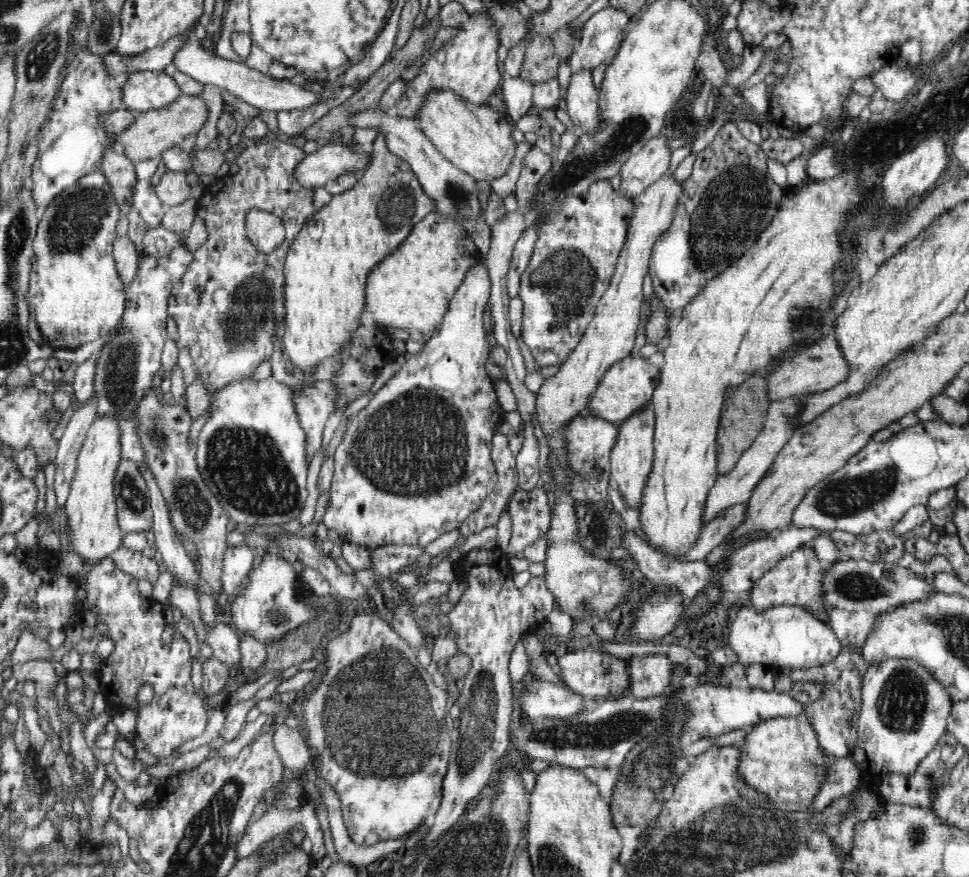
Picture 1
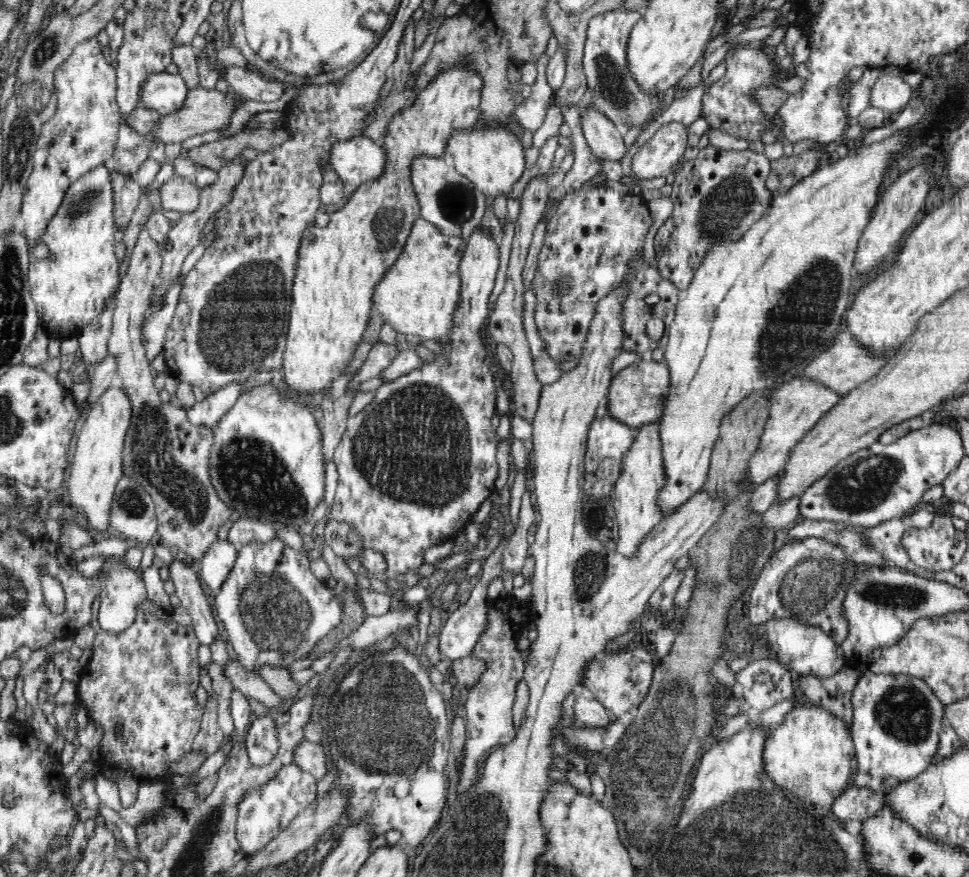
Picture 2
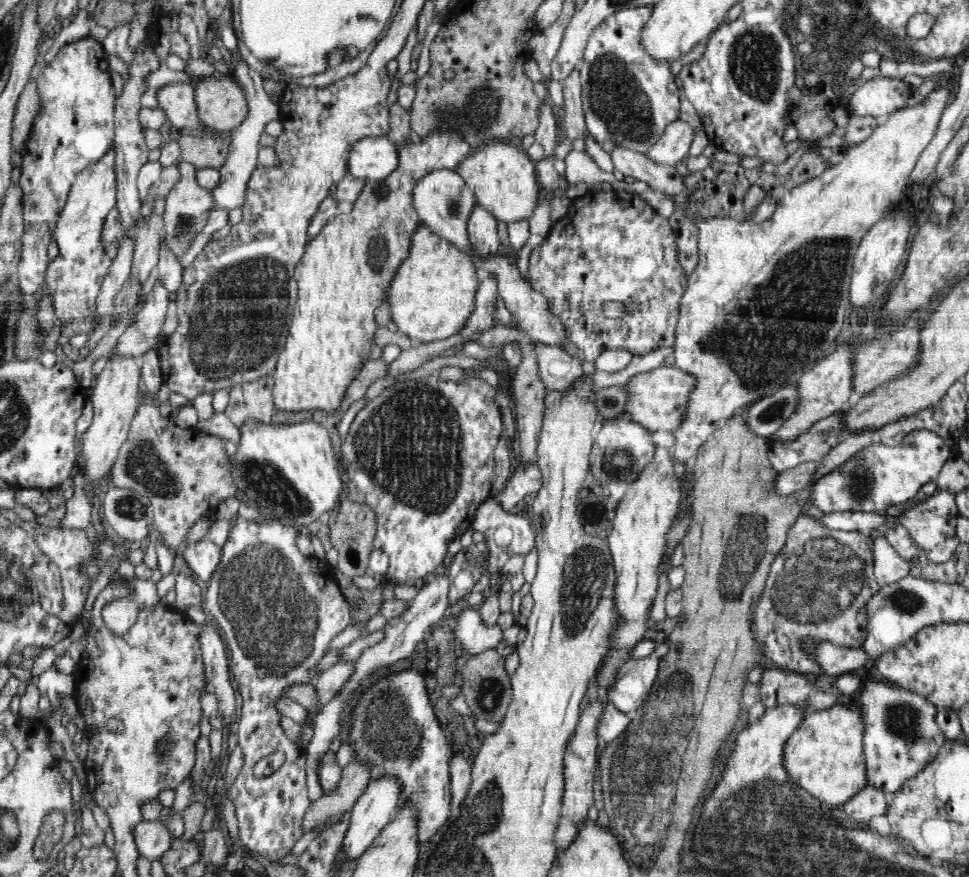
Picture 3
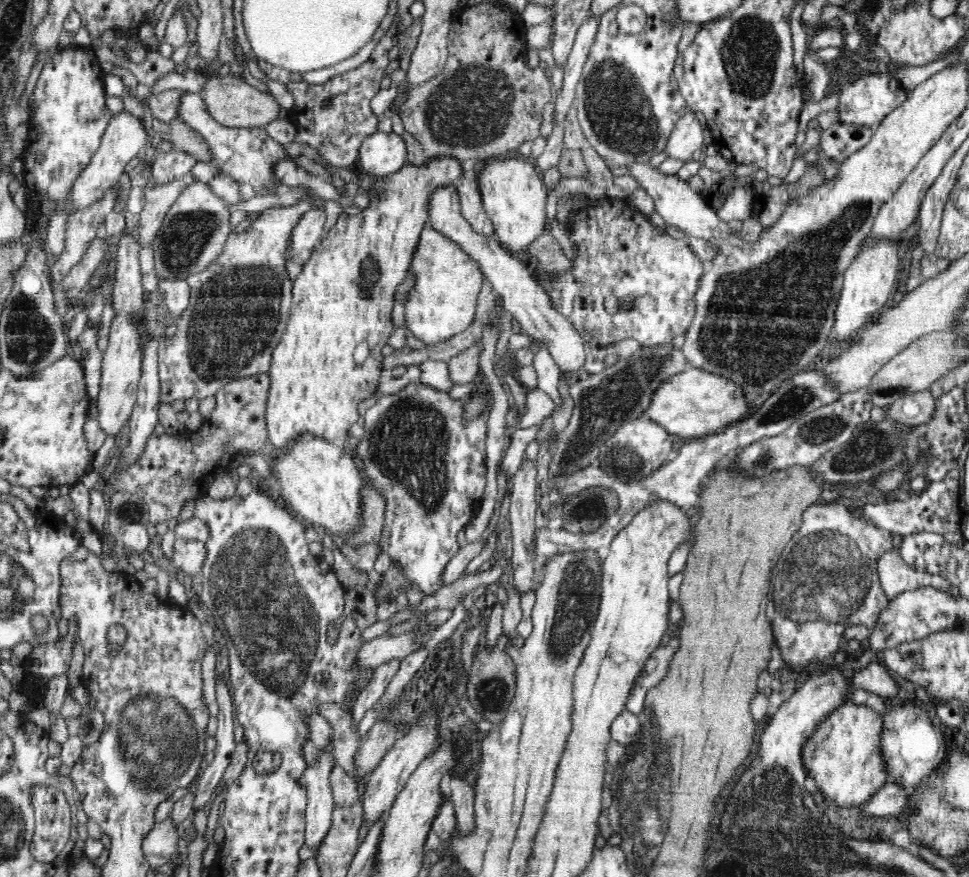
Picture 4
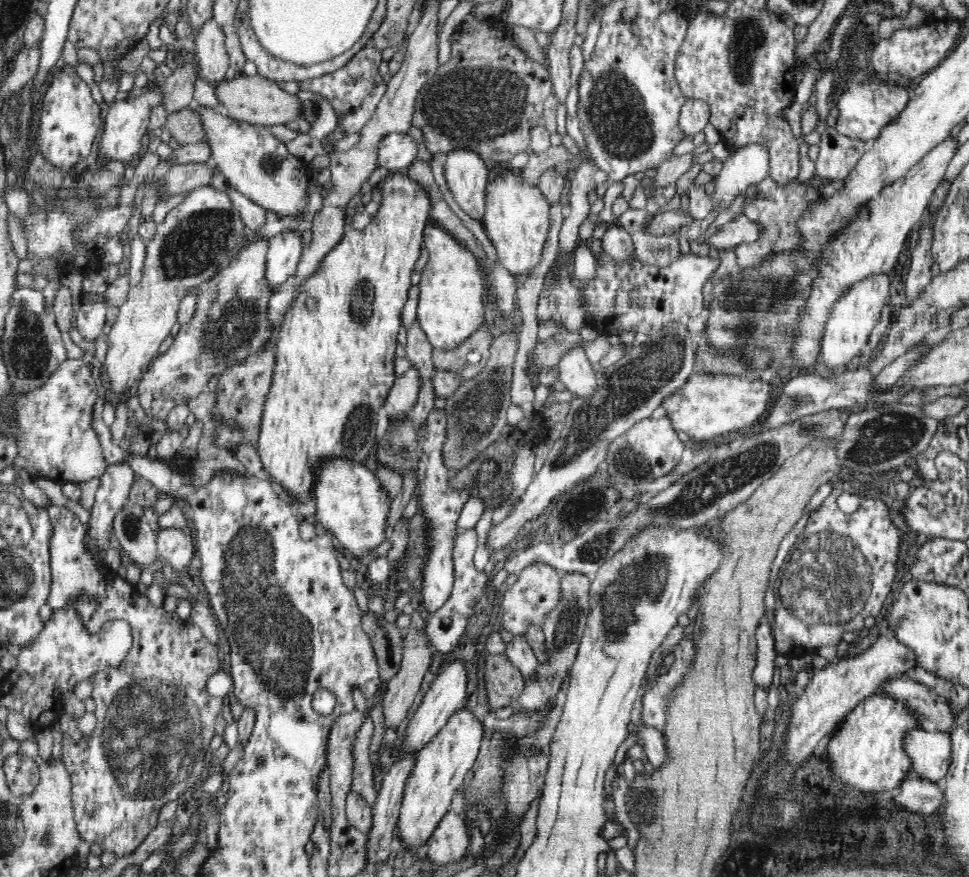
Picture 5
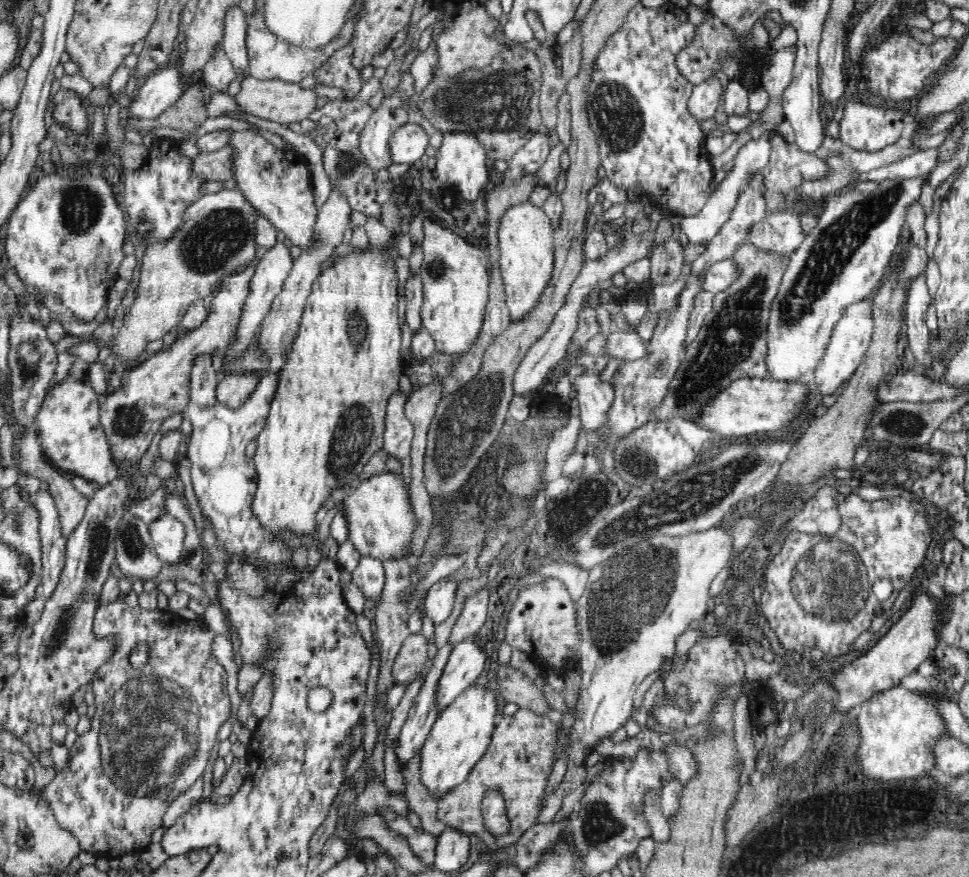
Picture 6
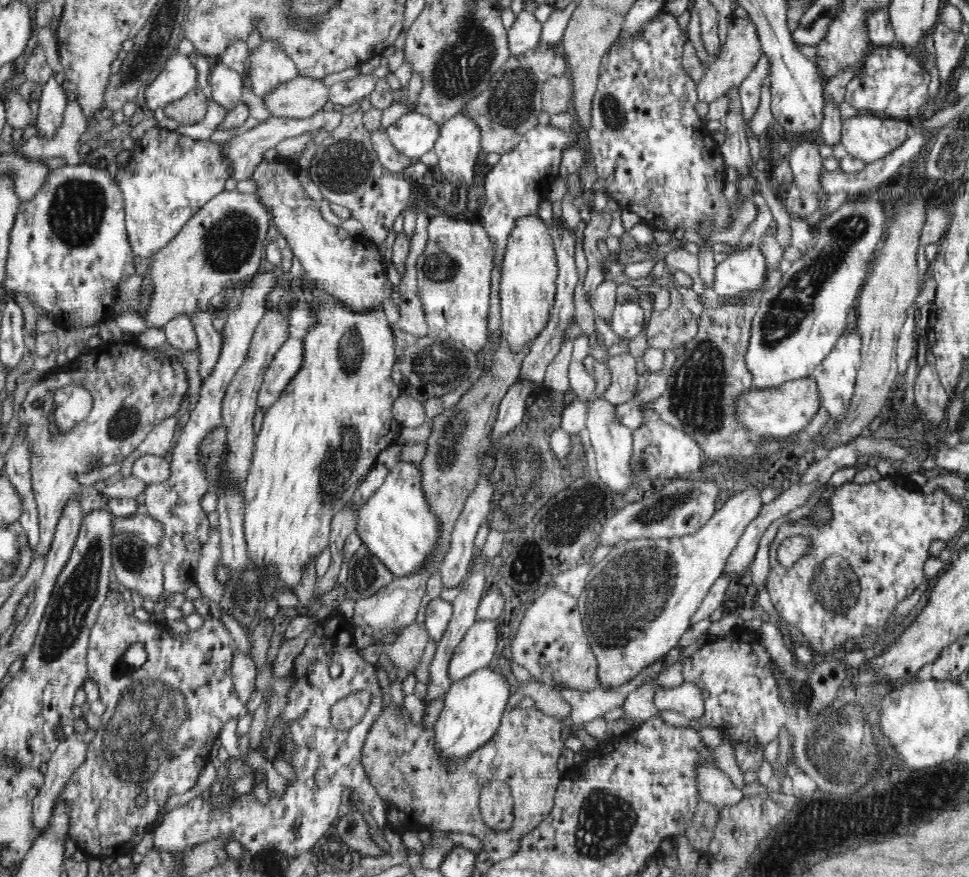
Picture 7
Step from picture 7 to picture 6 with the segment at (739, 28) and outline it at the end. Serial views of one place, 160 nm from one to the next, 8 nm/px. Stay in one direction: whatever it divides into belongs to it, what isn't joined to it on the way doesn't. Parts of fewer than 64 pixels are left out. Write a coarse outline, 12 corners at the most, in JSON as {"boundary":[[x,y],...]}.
{"boundary":[[718,79],[697,84],[688,111],[697,122],[714,117],[722,84]]}

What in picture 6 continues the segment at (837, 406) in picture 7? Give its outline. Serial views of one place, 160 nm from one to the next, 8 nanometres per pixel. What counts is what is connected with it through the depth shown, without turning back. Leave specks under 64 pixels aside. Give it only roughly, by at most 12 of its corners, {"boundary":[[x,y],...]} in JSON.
{"boundary":[[873,295],[847,305],[815,370],[823,396],[860,366],[873,335]]}

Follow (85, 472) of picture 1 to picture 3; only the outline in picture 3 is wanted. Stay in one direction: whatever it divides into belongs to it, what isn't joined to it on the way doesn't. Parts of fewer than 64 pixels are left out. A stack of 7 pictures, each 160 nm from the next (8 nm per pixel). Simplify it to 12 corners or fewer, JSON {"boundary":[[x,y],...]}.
{"boundary":[[114,355],[80,436],[90,486],[114,468],[138,410],[141,367]]}

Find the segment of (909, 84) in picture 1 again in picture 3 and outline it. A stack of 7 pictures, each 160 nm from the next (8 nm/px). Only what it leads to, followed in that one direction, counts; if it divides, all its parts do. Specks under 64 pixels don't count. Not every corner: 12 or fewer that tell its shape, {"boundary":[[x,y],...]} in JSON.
{"boundary":[[876,76],[857,86],[848,110],[880,120],[906,106],[913,88]]}

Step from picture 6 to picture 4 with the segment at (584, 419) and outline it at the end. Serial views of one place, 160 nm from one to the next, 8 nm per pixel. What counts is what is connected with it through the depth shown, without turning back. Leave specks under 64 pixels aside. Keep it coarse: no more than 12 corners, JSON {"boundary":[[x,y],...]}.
{"boundary":[[454,183],[430,194],[434,229],[475,259],[521,332],[585,376],[580,333],[526,259],[462,216]]}

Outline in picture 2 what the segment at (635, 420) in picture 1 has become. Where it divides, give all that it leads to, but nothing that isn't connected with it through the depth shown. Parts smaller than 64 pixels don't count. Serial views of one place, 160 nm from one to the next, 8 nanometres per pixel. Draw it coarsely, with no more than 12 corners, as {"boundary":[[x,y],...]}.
{"boundary":[[659,423],[636,429],[614,488],[615,550],[634,556],[664,520]]}

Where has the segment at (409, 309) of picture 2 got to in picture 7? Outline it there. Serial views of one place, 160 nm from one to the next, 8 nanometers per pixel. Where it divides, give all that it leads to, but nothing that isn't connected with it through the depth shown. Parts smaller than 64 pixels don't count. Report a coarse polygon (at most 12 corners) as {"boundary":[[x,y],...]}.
{"boundary":[[436,216],[416,264],[430,334],[488,343],[492,240]]}

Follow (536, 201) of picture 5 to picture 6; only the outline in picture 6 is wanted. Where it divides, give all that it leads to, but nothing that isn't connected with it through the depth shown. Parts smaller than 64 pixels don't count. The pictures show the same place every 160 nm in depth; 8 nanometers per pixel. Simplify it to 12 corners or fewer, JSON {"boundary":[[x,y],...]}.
{"boundary":[[530,201],[499,216],[499,267],[512,321],[552,278],[550,217]]}

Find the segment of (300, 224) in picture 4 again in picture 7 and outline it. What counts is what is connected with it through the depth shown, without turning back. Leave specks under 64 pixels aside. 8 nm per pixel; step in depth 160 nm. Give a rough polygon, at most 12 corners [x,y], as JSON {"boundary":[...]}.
{"boundary":[[274,267],[242,286],[222,350],[143,511],[162,524],[165,596],[197,585],[211,486],[200,440],[223,422],[224,392],[278,284]]}

